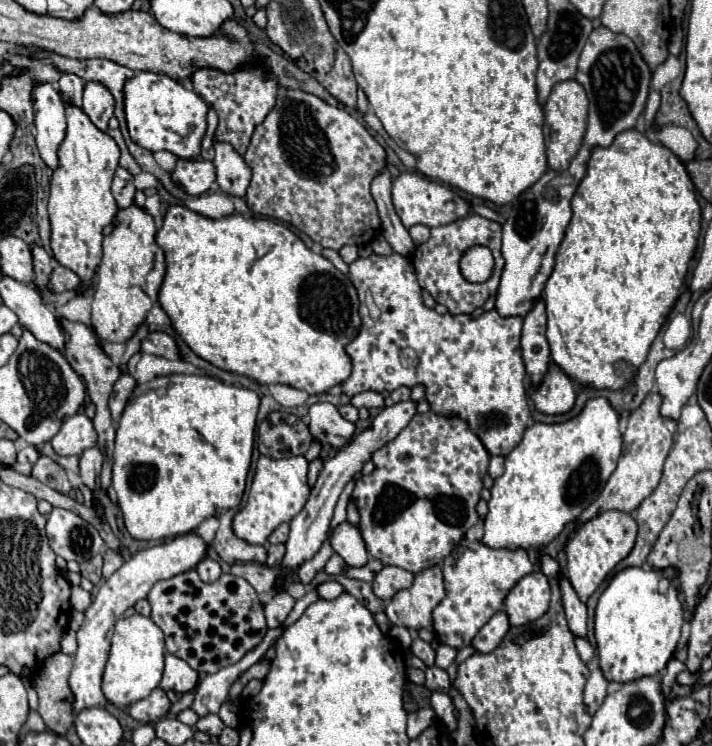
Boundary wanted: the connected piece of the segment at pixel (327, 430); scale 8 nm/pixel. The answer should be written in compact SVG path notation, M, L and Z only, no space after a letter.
M316 402L310 406L308 414L310 414L310 424L308 424L310 434L322 444L340 450L352 442L356 424L342 418L336 406L328 402Z

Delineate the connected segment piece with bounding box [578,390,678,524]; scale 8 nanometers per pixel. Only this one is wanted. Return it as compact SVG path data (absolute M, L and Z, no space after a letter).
M654 390L646 396L646 400L640 404L640 408L636 408L630 414L628 428L624 432L624 448L622 448L622 456L618 460L618 466L616 466L614 474L610 476L610 480L606 482L600 496L580 514L580 518L578 518L580 524L590 520L592 516L598 516L600 512L606 512L606 510L632 512L658 486L664 460L666 460L670 448L674 446L674 434L678 430L676 420L660 414L660 404L662 404L662 396Z

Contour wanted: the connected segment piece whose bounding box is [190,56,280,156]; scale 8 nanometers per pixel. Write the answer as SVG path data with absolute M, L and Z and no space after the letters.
M260 56L254 64L242 64L234 72L222 72L214 68L196 68L190 74L194 90L206 102L212 102L220 118L212 140L232 144L240 156L246 152L248 140L256 124L260 124L260 120L264 120L264 116L272 110L272 104L276 104L276 94L280 86L276 82L276 76L270 72L270 68L264 62L266 58Z

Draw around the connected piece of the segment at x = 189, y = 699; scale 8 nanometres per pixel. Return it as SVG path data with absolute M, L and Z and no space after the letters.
M190 691L190 692L182 694L181 699L177 701L176 703L172 704L169 713L171 715L176 716L178 712L181 712L182 710L190 708L194 700L194 696L195 696L195 691Z

